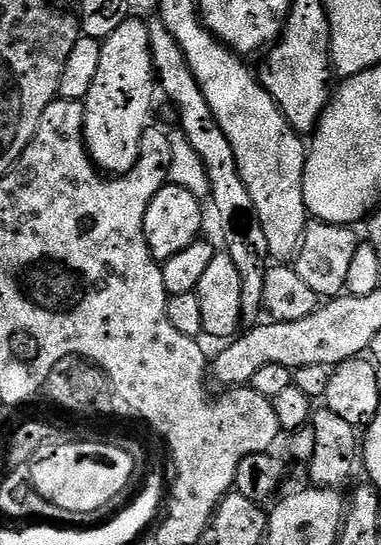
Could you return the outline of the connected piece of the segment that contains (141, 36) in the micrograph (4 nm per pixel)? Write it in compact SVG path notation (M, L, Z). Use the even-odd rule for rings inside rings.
M131 16L112 32L112 36L101 39L100 68L96 72L96 80L92 80L92 88L88 88L88 96L84 99L86 115L84 116L84 136L86 150L99 171L106 176L126 174L138 159L138 150L142 146L144 132L151 125L150 109L154 106L154 90L156 94L156 71L150 47L150 28L137 16Z

